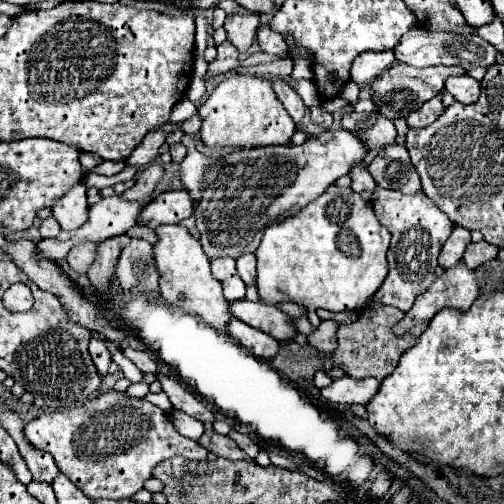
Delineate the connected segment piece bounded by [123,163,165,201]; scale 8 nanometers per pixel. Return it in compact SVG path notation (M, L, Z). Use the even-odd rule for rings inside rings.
M151 163L147 169L139 171L139 175L137 175L137 179L135 179L135 185L133 185L131 189L127 189L127 191L123 193L123 197L127 197L129 201L137 201L137 199L147 197L147 193L153 193L153 191L155 191L155 187L157 187L157 183L163 179L163 175L165 175L163 165Z

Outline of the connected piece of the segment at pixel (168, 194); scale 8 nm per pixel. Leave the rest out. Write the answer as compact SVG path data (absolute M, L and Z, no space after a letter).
M185 189L165 191L141 211L137 223L155 229L157 225L165 223L181 223L191 215L193 215L193 199L189 197L189 191Z

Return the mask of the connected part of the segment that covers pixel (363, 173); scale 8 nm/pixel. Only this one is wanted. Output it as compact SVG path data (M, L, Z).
M355 165L349 175L351 175L351 179L353 179L351 189L357 191L363 199L371 199L371 197L373 197L373 191L375 191L375 187L377 187L377 183L375 183L373 177L369 175L369 171L367 171L365 167L361 167L361 165Z

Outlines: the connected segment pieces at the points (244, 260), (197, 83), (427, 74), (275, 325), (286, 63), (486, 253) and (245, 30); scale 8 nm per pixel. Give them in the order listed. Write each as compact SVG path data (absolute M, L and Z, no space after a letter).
M243 253L237 259L237 271L245 281L245 285L255 283L255 253Z
M193 77L187 89L187 97L195 101L195 105L199 105L199 99L205 95L205 81L201 77Z
M395 61L387 71L383 71L381 77L377 77L371 83L371 89L375 91L373 101L379 107L379 111L389 119L407 117L411 111L419 109L425 101L429 101L433 95L443 91L443 83L447 77L461 75L461 73L465 73L465 69L461 69L461 67L445 67L445 65L439 67L439 65L435 65L435 67L419 69L419 67L411 67L411 65L405 65L401 61Z
M247 299L241 301L233 301L229 303L229 311L235 319L265 331L267 335L275 337L277 341L285 341L291 339L295 335L295 329L291 325L291 319L279 311L275 305L267 305L267 303L251 303Z
M281 58L271 63L258 64L255 66L240 66L236 69L239 74L250 74L250 75L274 75L279 77L290 76L294 67L294 61L291 58Z
M481 239L479 243L469 243L463 255L463 261L467 263L469 269L475 269L479 265L483 265L485 261L495 259L499 253L499 249L495 245L489 245L485 239Z
M257 13L227 15L223 27L225 27L225 31L227 31L227 39L229 39L241 53L245 53L245 51L251 47L253 37L255 37L255 33L257 33L259 15L257 15Z

